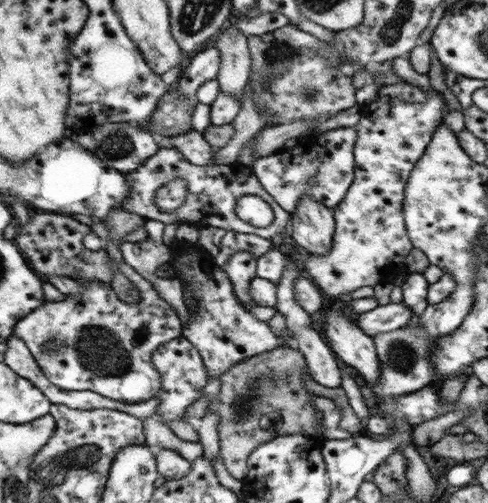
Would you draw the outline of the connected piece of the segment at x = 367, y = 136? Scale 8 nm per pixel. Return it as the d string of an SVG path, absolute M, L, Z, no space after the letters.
M405 81L385 85L377 91L374 101L362 106L360 121L355 125L358 139L353 147L354 179L345 198L333 208L335 232L331 250L326 255L306 253L302 259L305 275L326 295L348 295L360 287L374 287L378 283L393 283L400 275L408 275L404 259L414 249L405 228L402 208L404 190L414 164L424 155L436 128L443 123L445 101L437 90L421 89Z

